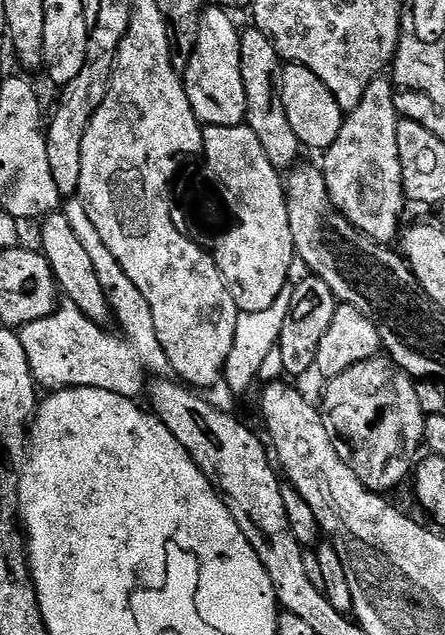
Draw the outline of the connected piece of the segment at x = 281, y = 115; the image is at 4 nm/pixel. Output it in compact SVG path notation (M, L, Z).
M249 25L249 28L241 31L239 69L243 73L243 89L247 93L245 123L255 133L255 137L259 137L259 145L263 145L263 153L267 153L271 165L278 169L289 169L300 160L297 158L303 154L303 148L299 137L295 137L295 129L291 129L291 121L287 121L287 109L283 109L279 90L282 66L283 60L267 33L255 25Z

